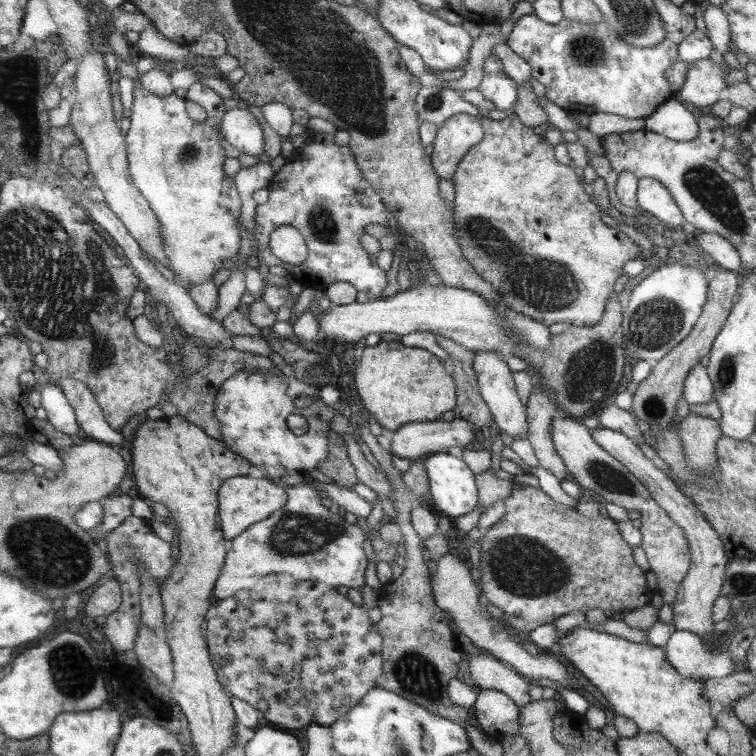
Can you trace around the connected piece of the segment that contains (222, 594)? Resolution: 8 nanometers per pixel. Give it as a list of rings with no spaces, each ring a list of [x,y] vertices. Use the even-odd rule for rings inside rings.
[[[307,483],[293,486],[285,484],[285,494],[288,495],[288,502],[285,502],[285,505],[263,521],[249,525],[243,533],[230,540],[226,564],[221,569],[221,575],[213,587],[213,596],[219,600],[232,597],[241,590],[253,590],[255,584],[261,582],[261,578],[269,578],[269,576],[289,576],[291,582],[313,582],[317,586],[323,583],[330,588],[345,586],[345,588],[358,590],[359,587],[365,585],[363,577],[366,565],[363,554],[364,527],[348,524],[334,513],[329,522],[329,510],[321,506],[317,490]]]

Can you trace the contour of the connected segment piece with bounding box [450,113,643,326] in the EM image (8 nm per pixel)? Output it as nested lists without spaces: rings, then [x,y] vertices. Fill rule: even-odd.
[[[515,113],[499,120],[490,119],[483,114],[481,122],[484,122],[484,140],[468,150],[450,178],[454,186],[454,199],[452,201],[453,235],[455,235],[457,244],[460,246],[460,253],[463,254],[469,266],[472,266],[472,269],[496,290],[507,309],[528,316],[546,326],[555,324],[555,322],[563,322],[568,326],[595,324],[603,316],[603,306],[612,293],[613,282],[622,276],[621,264],[640,255],[643,238],[641,238],[641,243],[635,243],[633,240],[629,240],[621,230],[605,226],[601,222],[597,205],[589,200],[589,196],[585,194],[581,184],[577,186],[578,176],[575,176],[575,172],[569,166],[559,164],[553,158],[553,148],[549,144],[545,144],[542,136],[537,136],[533,132],[533,127],[525,126],[515,116]]]

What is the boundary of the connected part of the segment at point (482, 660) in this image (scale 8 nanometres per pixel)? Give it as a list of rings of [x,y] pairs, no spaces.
[[[480,652],[479,655],[468,654],[470,680],[480,689],[496,690],[510,698],[517,707],[531,702],[527,694],[527,682],[519,673],[511,672],[501,666],[497,659],[489,654]]]

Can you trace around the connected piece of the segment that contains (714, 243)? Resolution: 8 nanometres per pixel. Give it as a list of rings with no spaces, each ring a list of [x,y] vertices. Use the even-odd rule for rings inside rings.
[[[701,233],[691,240],[699,251],[708,254],[711,261],[719,264],[721,268],[729,271],[741,270],[743,268],[740,263],[739,253],[722,236],[713,233]]]

